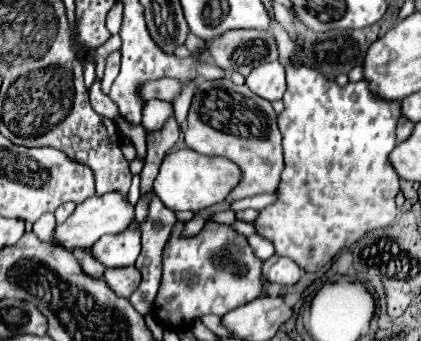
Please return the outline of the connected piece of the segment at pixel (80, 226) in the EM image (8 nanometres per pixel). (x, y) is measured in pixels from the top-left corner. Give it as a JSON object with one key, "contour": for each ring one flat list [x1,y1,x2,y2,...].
{"contour":[[110,192,104,196,94,196,94,198,88,198,86,202,82,202,80,206,76,206,74,214,66,222,56,226,56,236,52,238,52,244,62,246,68,252,74,252,78,248,88,250,100,236,124,232,130,226,132,218,134,218,134,206,128,204,128,200,122,194]]}

